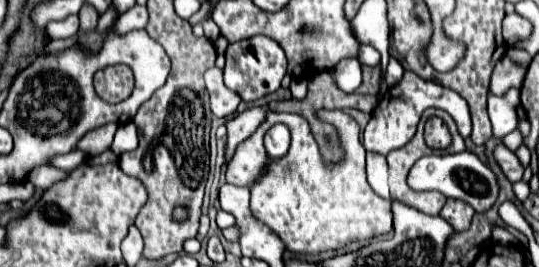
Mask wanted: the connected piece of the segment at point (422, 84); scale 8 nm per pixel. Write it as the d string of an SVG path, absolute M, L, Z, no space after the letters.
M405 71L403 79L397 85L389 87L389 91L379 99L379 105L375 107L375 111L371 115L371 121L367 123L367 127L363 131L365 149L373 151L373 153L387 155L393 149L403 147L405 143L409 143L413 139L417 123L421 119L421 113L429 107L437 107L437 109L447 111L455 119L461 137L467 139L471 135L471 111L469 111L467 101L459 93L455 93L453 89L447 89L435 81L423 79L413 71Z

